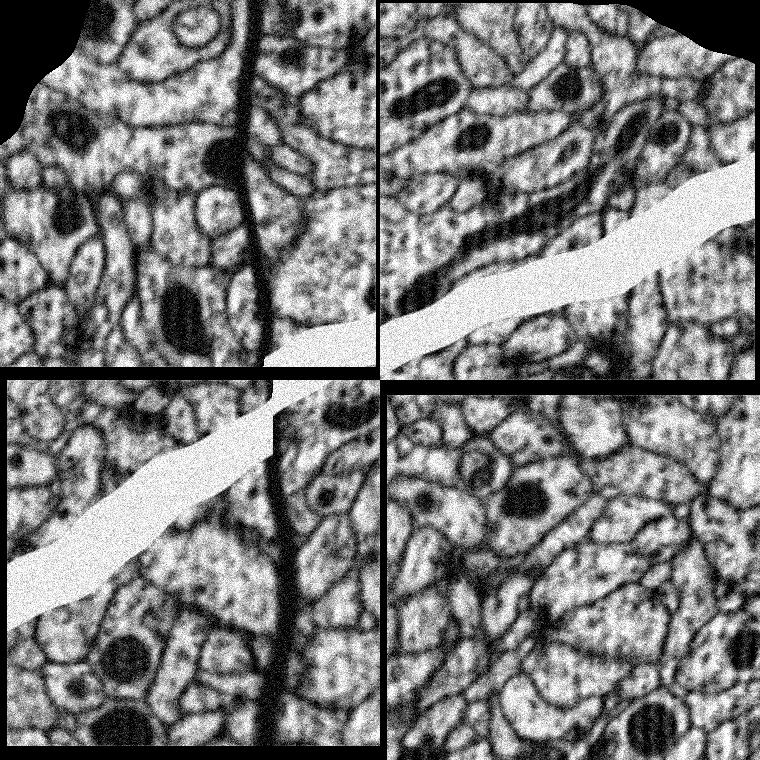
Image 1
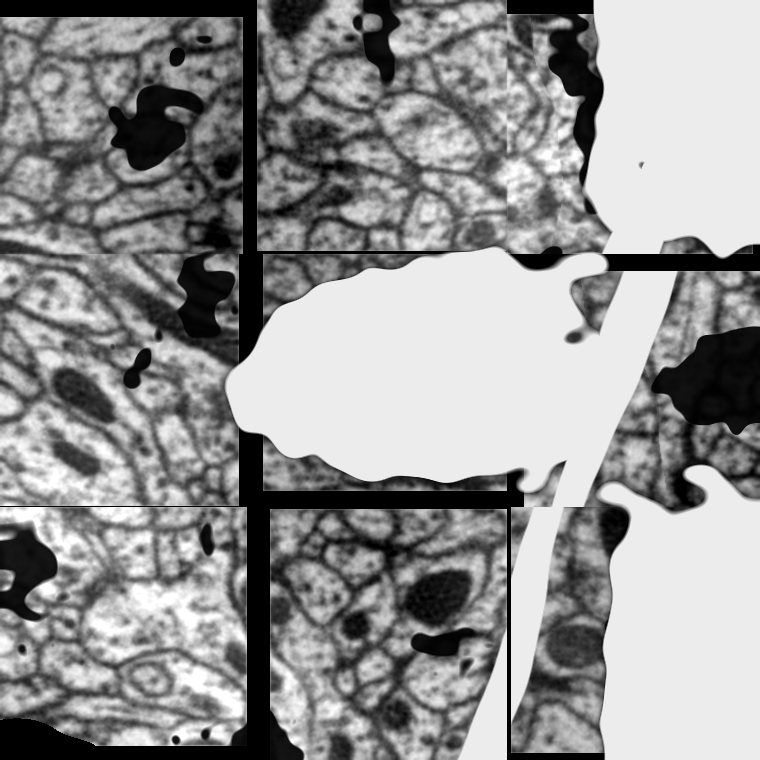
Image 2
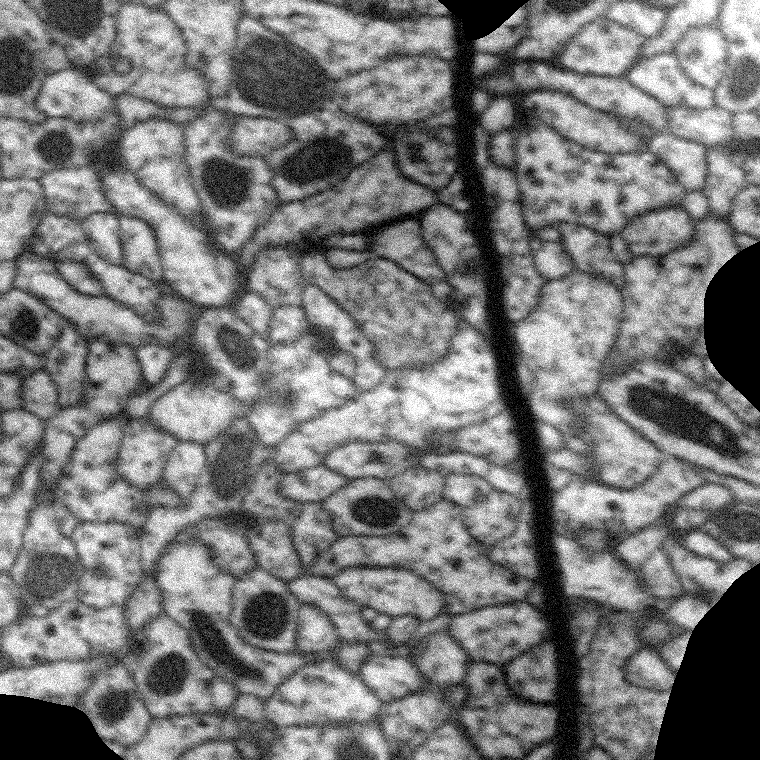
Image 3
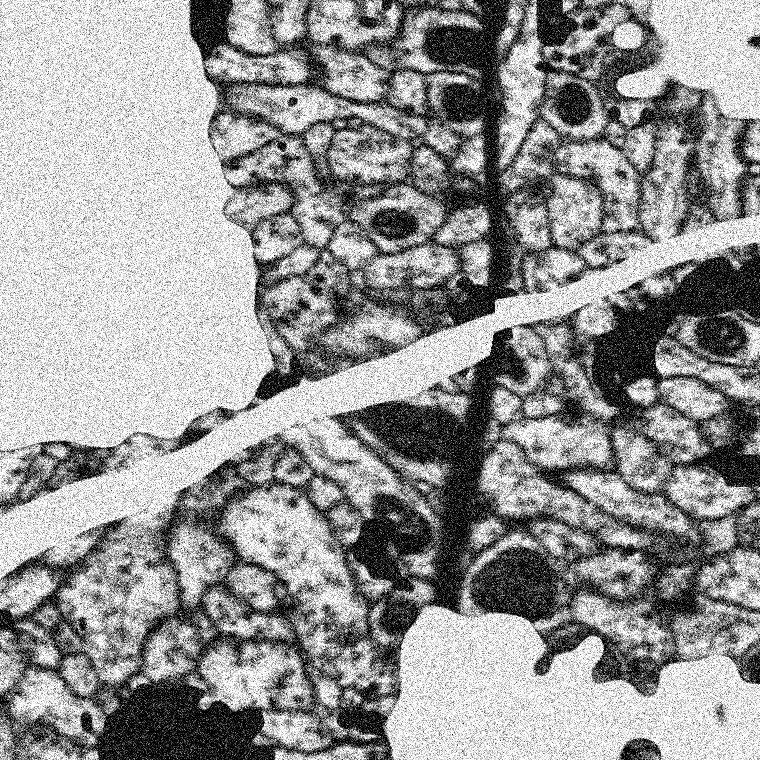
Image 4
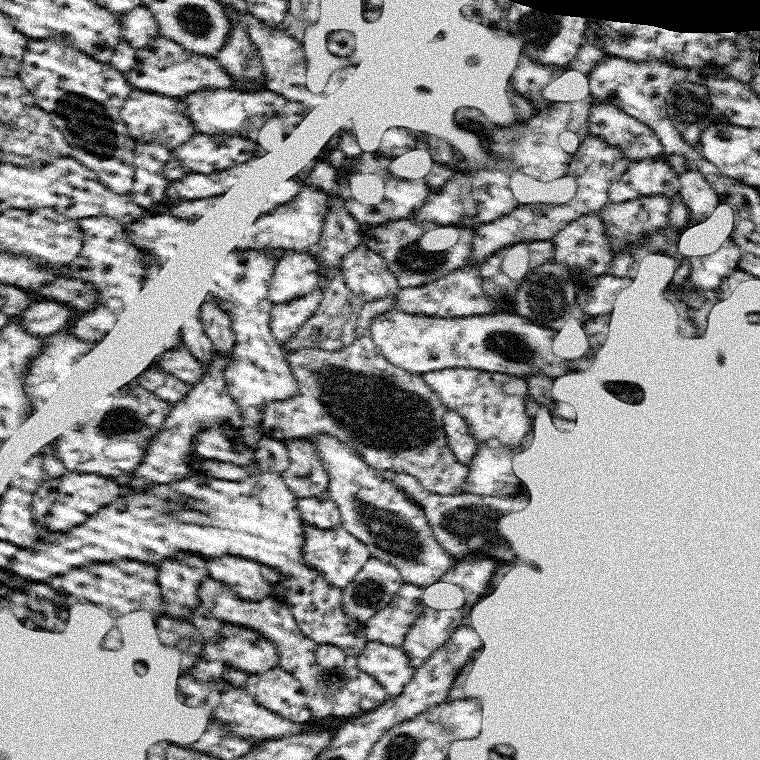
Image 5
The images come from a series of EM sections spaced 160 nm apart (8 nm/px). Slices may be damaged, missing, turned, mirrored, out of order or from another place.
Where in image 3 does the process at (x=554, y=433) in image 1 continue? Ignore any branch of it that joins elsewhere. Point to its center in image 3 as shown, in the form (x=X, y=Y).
(x=364, y=506)

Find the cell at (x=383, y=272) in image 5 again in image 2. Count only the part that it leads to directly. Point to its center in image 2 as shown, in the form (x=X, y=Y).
(x=326, y=271)

